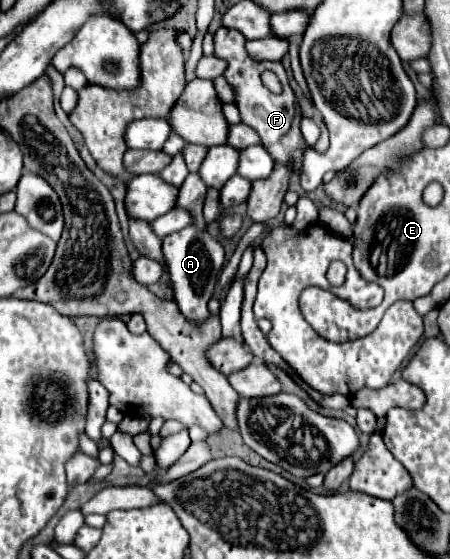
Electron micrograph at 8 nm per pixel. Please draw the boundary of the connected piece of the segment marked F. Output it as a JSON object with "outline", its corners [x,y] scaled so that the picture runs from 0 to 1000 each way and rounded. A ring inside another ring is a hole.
{"outline":[[[487,52],[473,66],[478,77],[478,91],[473,98],[504,109],[504,123],[496,131],[496,138],[504,141],[504,148],[518,156],[522,166],[522,188],[531,195],[536,206],[536,220],[562,227],[580,249],[580,259],[589,259],[589,267],[598,267],[598,274],[607,274],[607,284],[620,292],[656,292],[656,309],[664,309],[669,302],[669,281],[673,281],[673,267],[678,267],[678,249],[664,234],[664,216],[669,216],[669,195],[660,188],[660,177],[651,170],[651,159],[642,156],[633,123],[624,113],[602,113],[602,109],[584,109],[571,113],[562,106],[553,106],[553,98],[544,95],[544,66],[536,66],[536,59],[518,55],[518,52]],[[584,127],[607,127],[620,145],[629,163],[602,166],[584,145],[580,145],[580,131]]]}

